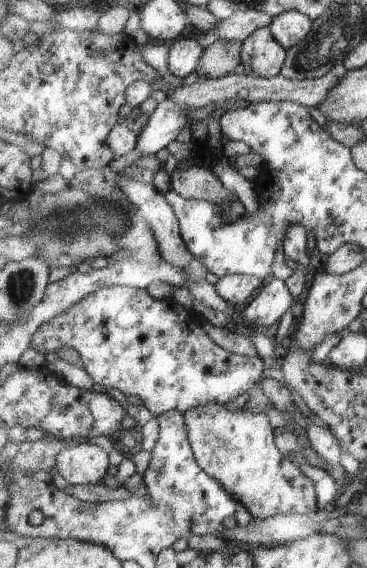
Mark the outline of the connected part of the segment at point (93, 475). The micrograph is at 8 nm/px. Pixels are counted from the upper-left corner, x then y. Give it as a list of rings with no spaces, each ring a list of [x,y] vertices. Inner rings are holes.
[[[88,442],[60,451],[56,465],[69,485],[98,485],[107,478],[110,458],[106,449]]]

